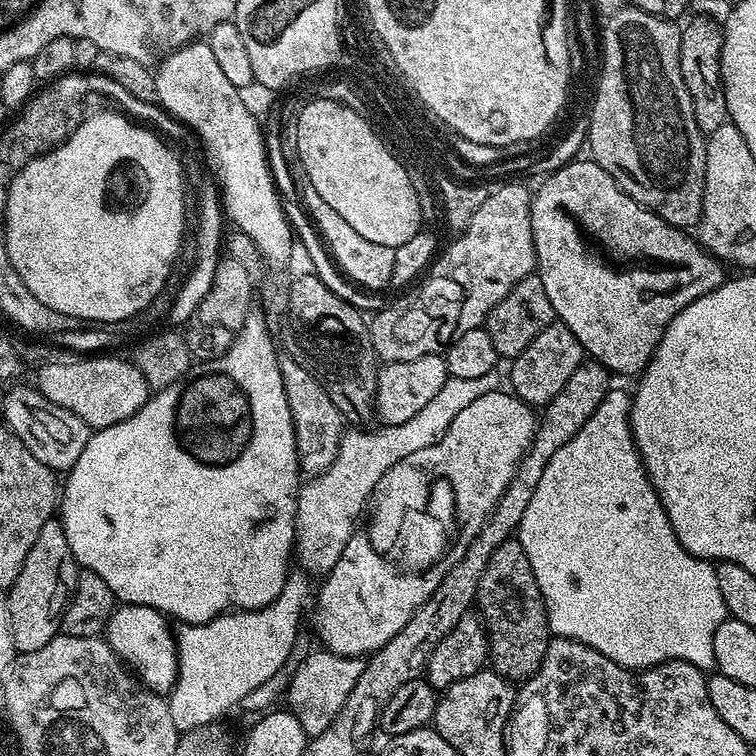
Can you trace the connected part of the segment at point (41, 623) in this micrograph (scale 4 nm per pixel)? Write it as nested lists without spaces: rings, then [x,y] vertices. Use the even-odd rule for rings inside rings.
[[[53,518],[38,530],[38,539],[30,546],[22,571],[14,578],[11,588],[7,589],[12,647],[16,652],[42,650],[60,632],[60,623],[68,605],[68,599],[76,585],[78,565],[72,556],[70,542],[66,542],[66,530],[59,519]]]

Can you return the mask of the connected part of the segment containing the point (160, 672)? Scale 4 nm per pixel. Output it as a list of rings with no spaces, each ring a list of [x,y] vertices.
[[[121,603],[108,619],[106,639],[116,655],[138,677],[149,692],[167,694],[178,678],[176,637],[169,617],[150,606]]]

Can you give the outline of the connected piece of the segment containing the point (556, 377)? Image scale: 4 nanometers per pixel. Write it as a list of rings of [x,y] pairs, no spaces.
[[[553,322],[538,334],[538,338],[534,338],[534,342],[530,342],[530,346],[526,346],[526,350],[522,350],[522,354],[511,361],[511,391],[529,406],[549,404],[554,394],[566,386],[570,374],[574,374],[574,370],[578,370],[578,366],[585,363],[585,360],[586,353],[578,338],[574,338],[574,334],[570,334],[564,324]]]

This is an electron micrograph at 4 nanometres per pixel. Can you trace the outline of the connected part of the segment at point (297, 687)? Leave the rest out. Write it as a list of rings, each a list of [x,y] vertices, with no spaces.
[[[327,650],[312,652],[292,672],[292,681],[288,684],[287,711],[302,722],[302,730],[306,730],[308,737],[322,734],[330,722],[346,706],[346,698],[350,698],[350,690],[354,690],[354,682],[362,678],[364,660],[358,656],[339,656]]]

